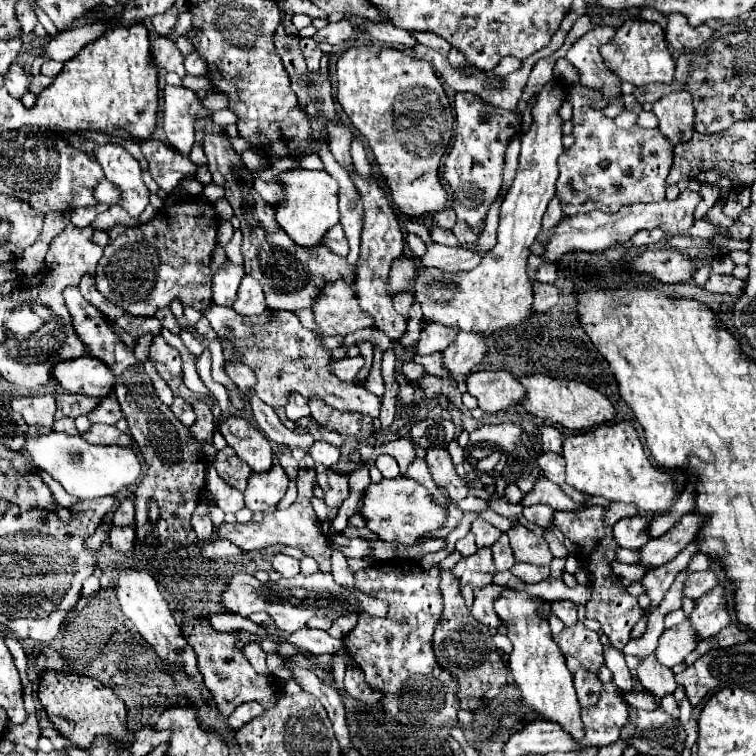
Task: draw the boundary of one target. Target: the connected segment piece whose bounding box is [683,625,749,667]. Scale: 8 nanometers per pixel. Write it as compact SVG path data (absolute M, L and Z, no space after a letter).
M729 625L729 627L721 629L717 635L709 637L709 639L701 639L701 641L697 641L697 647L693 649L693 653L689 653L689 655L685 657L683 665L685 665L685 667L693 665L693 663L695 663L703 653L707 653L709 649L733 647L733 645L741 645L741 643L745 643L745 641L749 641L749 635L747 635L743 629L739 629L737 625Z

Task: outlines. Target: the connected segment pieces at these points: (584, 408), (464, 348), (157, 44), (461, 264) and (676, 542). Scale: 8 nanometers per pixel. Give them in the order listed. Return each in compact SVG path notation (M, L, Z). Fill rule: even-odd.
M531 375L531 377L523 377L519 381L523 383L523 387L527 387L527 395L521 403L525 405L527 411L531 411L535 417L539 417L543 421L561 423L567 429L583 431L583 429L591 429L599 423L607 423L615 417L613 403L603 393L599 393L593 387L587 387L585 383L551 379L545 375Z
M459 331L459 339L443 351L443 363L449 367L453 381L465 381L469 373L487 355L487 335L481 331Z
M163 35L157 37L151 45L151 59L159 69L165 69L167 73L179 73L179 77L185 77L183 69L183 55L177 51L177 47Z
M431 243L431 245L427 245L427 253L421 259L421 263L425 267L437 267L443 271L469 271L479 265L481 257L483 257L483 253L479 253L479 251Z
M693 513L685 515L663 537L651 539L649 543L645 543L639 549L637 565L659 567L659 565L669 563L673 557L677 557L693 541L693 535L697 535L697 527L701 527L701 519L697 519L697 515L693 515Z

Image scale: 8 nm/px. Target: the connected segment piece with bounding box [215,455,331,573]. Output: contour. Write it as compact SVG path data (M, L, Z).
M305 455L299 461L299 477L297 477L297 501L285 509L285 511L273 511L267 513L267 517L261 523L245 523L245 525L229 525L229 523L221 523L219 527L215 527L215 533L219 535L219 539L229 539L231 543L235 543L237 547L241 547L243 551L253 551L253 549L265 549L273 543L283 543L289 547L299 547L305 555L313 557L319 563L319 569L323 573L331 571L331 549L327 549L325 545L325 537L319 535L317 527L315 527L315 511L311 507L311 497L313 497L313 487L315 483L315 467L313 467L313 459L309 455Z

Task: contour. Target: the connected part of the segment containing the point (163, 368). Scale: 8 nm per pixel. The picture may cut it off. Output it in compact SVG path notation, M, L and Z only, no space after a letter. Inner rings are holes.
M153 339L151 343L151 353L149 357L153 359L159 375L167 381L167 385L173 389L173 393L177 397L183 397L187 401L195 401L195 399L205 399L209 401L209 397L205 395L195 395L193 391L189 391L183 383L183 371L181 371L181 355L175 347L167 345L165 339Z

